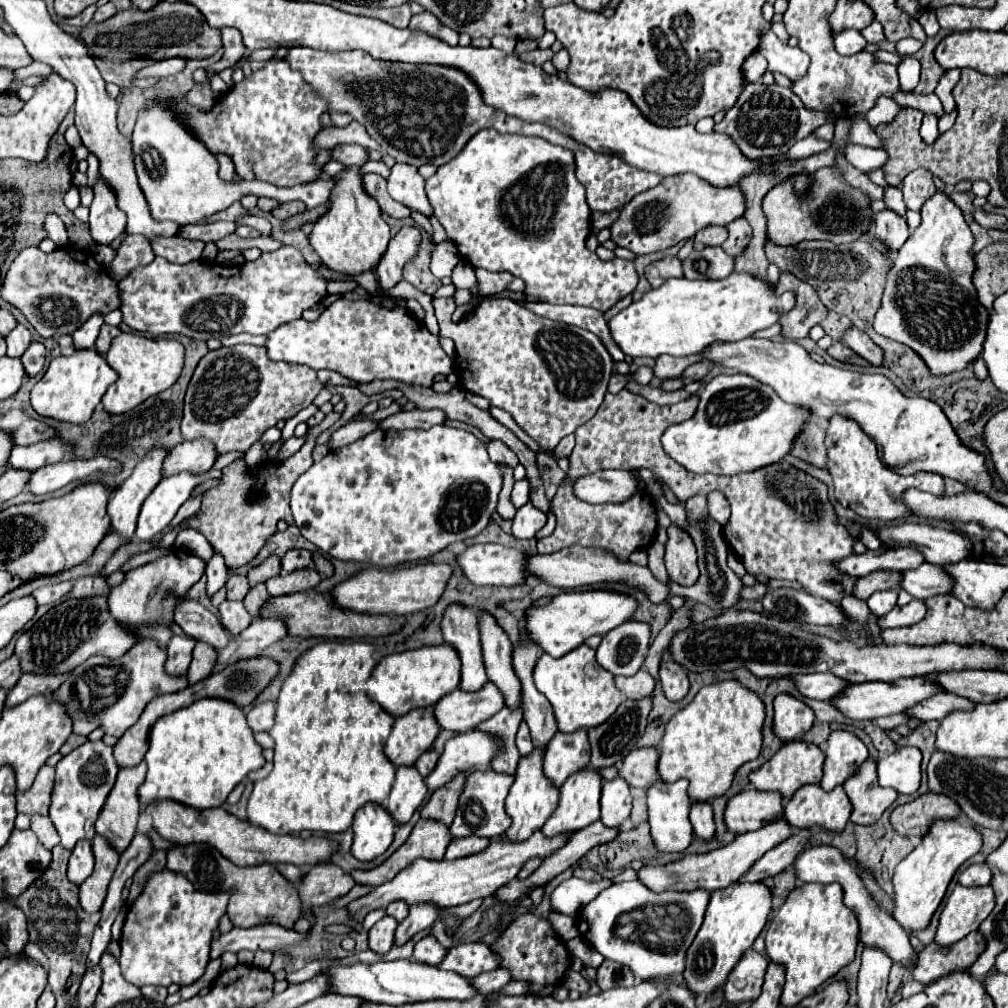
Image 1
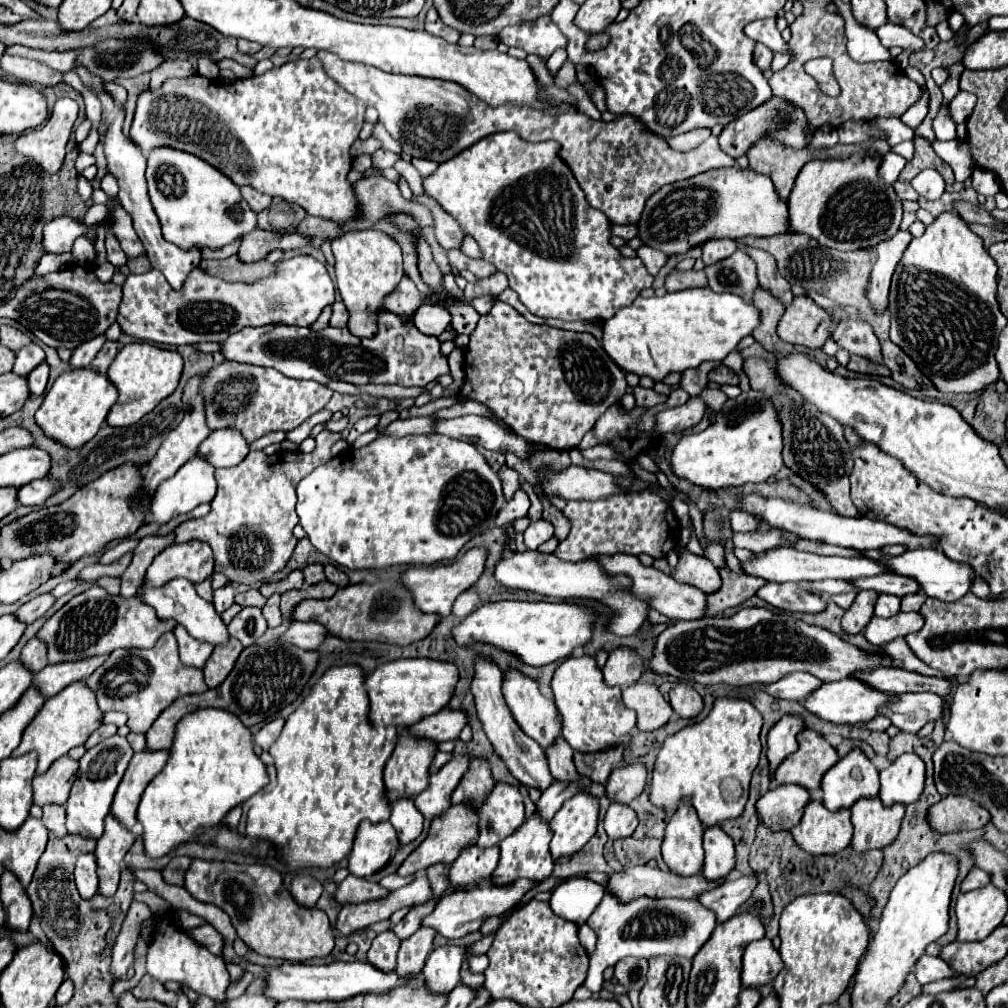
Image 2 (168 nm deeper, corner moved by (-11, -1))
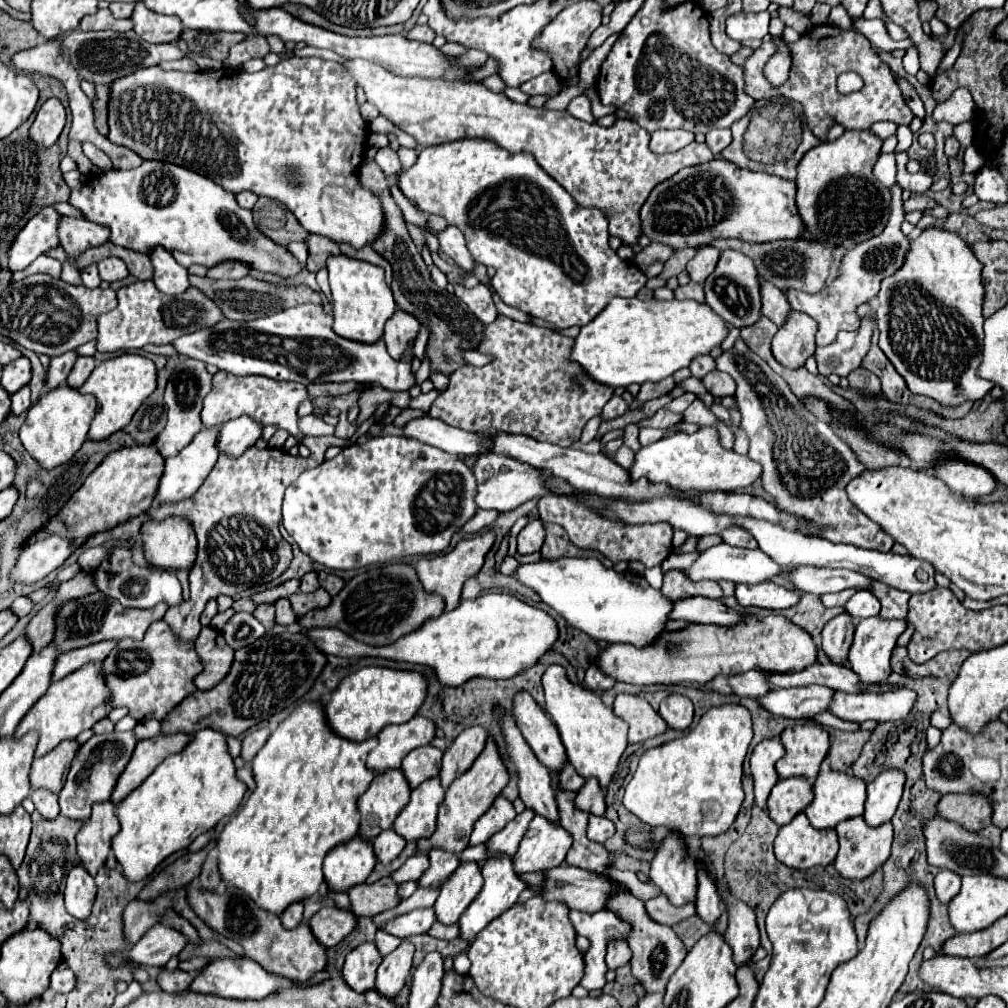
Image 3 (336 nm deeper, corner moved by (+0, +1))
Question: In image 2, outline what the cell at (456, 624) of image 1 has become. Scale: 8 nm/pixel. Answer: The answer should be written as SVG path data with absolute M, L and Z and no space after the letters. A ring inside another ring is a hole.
M476 655L474 657L474 677L472 677L472 695L474 695L474 703L476 703L476 711L478 711L478 719L484 725L484 733L488 735L494 751L500 755L500 759L506 763L506 767L510 769L510 773L524 785L528 787L538 787L538 789L546 789L554 779L548 773L548 761L544 755L544 749L540 749L540 745L536 741L532 741L514 721L504 697L502 697L502 671L500 667L484 655Z

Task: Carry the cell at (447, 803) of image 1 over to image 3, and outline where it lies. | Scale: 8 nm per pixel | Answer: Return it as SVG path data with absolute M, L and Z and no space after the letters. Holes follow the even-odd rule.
M469 727L467 731L461 731L455 741L443 751L443 767L441 767L441 785L443 789L449 787L453 779L463 775L477 755L483 751L487 739L487 731L483 727Z

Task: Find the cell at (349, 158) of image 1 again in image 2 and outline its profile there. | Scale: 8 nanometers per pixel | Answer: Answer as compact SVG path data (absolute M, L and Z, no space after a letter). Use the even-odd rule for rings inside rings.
M378 149L378 151L374 151L374 153L372 153L372 165L374 165L376 169L392 167L396 159L398 159L398 155L396 155L396 153L388 153L388 151L384 151L384 149Z

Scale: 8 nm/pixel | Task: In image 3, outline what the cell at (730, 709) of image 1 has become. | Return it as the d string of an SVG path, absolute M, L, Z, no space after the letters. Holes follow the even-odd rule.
M741 705L709 709L693 731L649 749L629 781L623 805L651 827L667 827L683 837L721 835L735 821L741 803L741 771L753 739L751 715Z

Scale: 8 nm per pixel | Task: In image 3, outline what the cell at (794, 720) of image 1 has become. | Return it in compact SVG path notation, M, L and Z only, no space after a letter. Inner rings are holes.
M765 739L761 741L753 755L751 755L751 775L755 779L755 805L767 811L767 797L775 783L779 781L779 775L775 771L775 763L785 755L785 749L777 739Z

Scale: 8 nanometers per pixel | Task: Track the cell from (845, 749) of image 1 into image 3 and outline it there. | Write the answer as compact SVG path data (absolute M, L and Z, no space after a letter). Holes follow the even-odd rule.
M821 771L815 781L815 799L805 809L815 829L835 829L837 823L863 815L865 783L861 779L839 773Z

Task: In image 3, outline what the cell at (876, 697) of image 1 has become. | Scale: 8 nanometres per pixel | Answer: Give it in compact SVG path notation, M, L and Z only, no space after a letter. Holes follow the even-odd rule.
M771 687L763 697L759 697L759 705L779 717L793 717L793 719L807 719L815 713L825 711L825 703L831 699L829 687Z

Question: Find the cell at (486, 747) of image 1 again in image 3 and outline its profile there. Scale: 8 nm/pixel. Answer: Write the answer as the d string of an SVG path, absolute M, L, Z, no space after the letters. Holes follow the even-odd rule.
M427 779L425 783L421 783L421 787L417 787L417 791L411 791L411 799L409 803L403 807L403 811L399 813L399 817L395 819L395 833L401 835L405 841L419 841L419 839L427 839L435 833L435 821L437 821L437 809L443 801L445 789L441 787L439 779Z

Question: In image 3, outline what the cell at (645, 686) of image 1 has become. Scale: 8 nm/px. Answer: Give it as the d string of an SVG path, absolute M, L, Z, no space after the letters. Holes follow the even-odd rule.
M617 695L613 703L613 713L629 725L629 743L643 743L667 731L667 723L661 719L651 705L637 695Z

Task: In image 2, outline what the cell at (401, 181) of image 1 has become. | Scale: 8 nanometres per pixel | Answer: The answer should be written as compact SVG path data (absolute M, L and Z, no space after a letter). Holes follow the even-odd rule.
M426 193L422 195L414 195L412 201L424 205L430 209L432 217L434 217L434 231L436 231L436 239L444 249L452 249L452 247L460 247L460 241L464 237L464 231L460 229L460 225L456 225L456 221Z

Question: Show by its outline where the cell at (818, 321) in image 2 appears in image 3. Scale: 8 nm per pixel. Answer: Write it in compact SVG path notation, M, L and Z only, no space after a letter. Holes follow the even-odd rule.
M791 311L785 327L781 327L773 337L771 343L773 357L787 369L803 367L817 347L815 333L817 323L809 315Z

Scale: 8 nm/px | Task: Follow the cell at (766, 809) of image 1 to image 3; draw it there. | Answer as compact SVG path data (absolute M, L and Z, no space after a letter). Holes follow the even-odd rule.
M805 777L781 779L769 795L769 815L777 825L787 825L797 813L805 811L813 801L813 783Z

